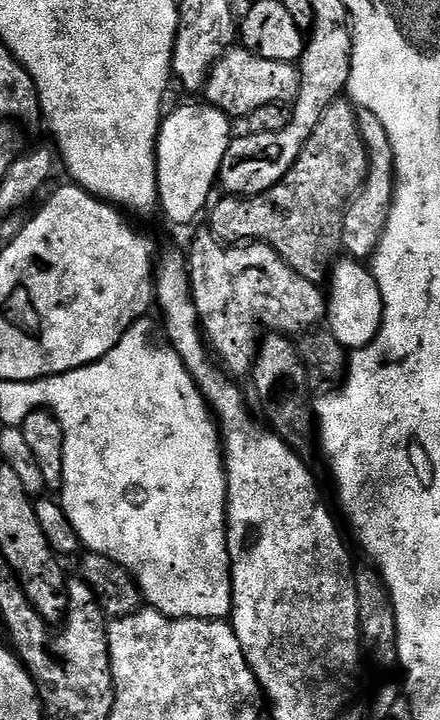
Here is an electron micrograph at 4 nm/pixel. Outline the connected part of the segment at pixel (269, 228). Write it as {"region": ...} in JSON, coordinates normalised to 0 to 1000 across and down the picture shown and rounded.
{"region":[[[775,136],[741,147],[741,158],[723,164],[723,175],[714,175],[714,186],[686,203],[686,214],[668,225],[668,231],[614,264],[584,272],[523,272],[509,278],[493,276],[480,285],[482,311],[477,321],[498,333],[511,336],[598,336],[616,342],[648,364],[686,386],[734,396],[748,388],[759,363],[777,350],[777,308],[791,281],[818,265],[836,240],[836,215],[823,197],[823,186],[814,186],[809,150],[798,138]]]}

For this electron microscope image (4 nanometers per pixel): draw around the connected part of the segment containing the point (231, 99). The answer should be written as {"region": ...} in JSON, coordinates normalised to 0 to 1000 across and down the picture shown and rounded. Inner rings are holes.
{"region":[[[530,64],[482,93],[459,133],[484,150],[505,153],[523,164],[561,164],[586,147],[607,144],[652,146],[673,138],[682,124],[682,103],[670,88],[623,86],[614,81],[586,81],[552,64]]]}

